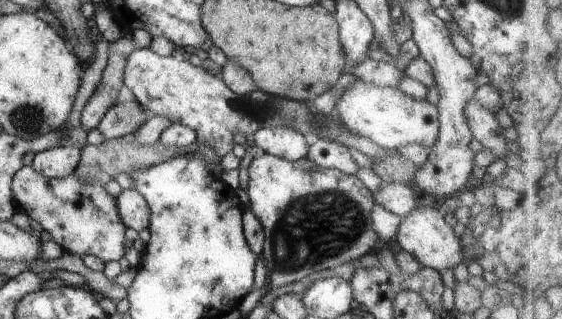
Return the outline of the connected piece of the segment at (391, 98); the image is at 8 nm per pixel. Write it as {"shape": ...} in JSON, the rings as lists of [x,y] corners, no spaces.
{"shape":[[[358,79],[337,98],[335,111],[352,133],[391,151],[416,144],[431,152],[440,131],[438,108],[427,99],[412,97],[400,88],[383,88]]]}

